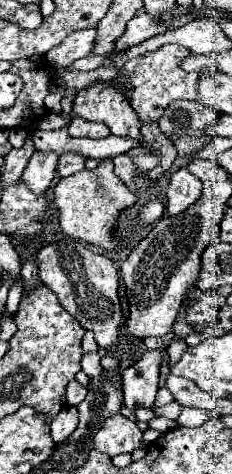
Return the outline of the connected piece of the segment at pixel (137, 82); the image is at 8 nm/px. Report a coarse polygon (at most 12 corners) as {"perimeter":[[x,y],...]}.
{"perimeter":[[165,44],[129,60],[127,100],[141,120],[157,120],[177,98],[199,100],[201,72],[183,72],[191,52]]}

